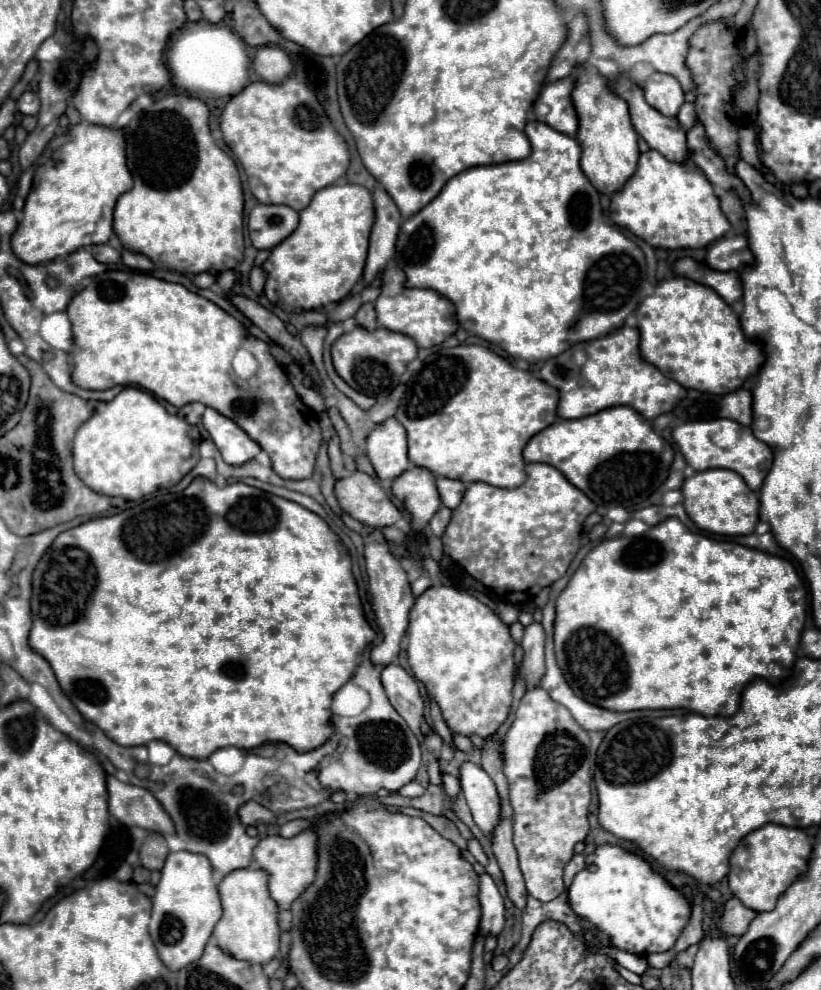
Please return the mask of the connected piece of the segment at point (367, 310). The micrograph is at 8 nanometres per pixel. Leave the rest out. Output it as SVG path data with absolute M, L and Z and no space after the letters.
M364 303L358 313L356 313L356 323L366 327L366 329L376 329L378 327L378 319L376 319L376 309L372 303Z

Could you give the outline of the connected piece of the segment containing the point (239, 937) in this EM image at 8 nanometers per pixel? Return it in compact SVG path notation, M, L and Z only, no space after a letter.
M244 867L228 873L220 885L220 901L224 915L214 927L214 939L232 957L242 961L264 965L278 955L280 947L280 925L278 925L278 903L268 891L268 873L260 867Z

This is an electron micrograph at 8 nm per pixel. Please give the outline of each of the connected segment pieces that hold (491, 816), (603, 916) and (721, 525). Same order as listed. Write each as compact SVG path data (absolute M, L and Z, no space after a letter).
M464 761L460 765L460 785L476 825L482 829L486 837L490 837L500 817L500 801L494 781L480 765L472 761Z
M610 843L598 845L596 851L586 857L584 869L576 873L568 889L568 897L570 897L572 911L588 919L600 933L608 935L612 947L634 955L644 955L644 957L650 953L662 953L674 949L678 937L682 935L692 915L690 901L676 887L672 887L660 873L656 873L646 859L620 845L610 845Z
M706 469L688 477L682 485L684 509L688 517L704 531L716 535L748 535L754 531L760 515L760 501L746 481L730 469Z

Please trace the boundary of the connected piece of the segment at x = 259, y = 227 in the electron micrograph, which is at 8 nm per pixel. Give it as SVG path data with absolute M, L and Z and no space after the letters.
M256 205L248 217L250 241L256 249L274 249L298 227L298 213L286 205Z

